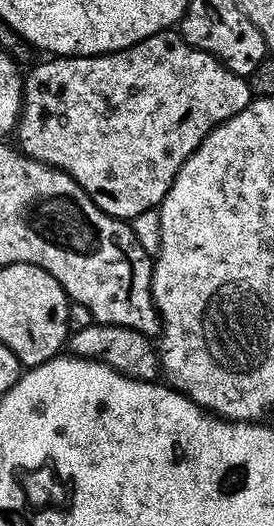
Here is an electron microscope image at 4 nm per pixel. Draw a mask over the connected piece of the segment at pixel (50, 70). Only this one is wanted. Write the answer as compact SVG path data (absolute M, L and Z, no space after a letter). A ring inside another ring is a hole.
M173 31L161 33L158 37L152 37L150 41L144 41L118 53L105 53L101 57L62 57L46 61L49 62L39 66L27 77L23 116L19 122L19 134L21 133L19 148L26 157L42 161L45 165L52 165L54 169L62 169L64 173L70 173L89 192L99 209L102 209L107 216L116 217L117 220L126 223L131 223L144 213L154 212L161 206L165 202L165 196L177 182L177 176L181 174L185 162L197 154L197 150L213 134L213 130L240 115L255 100L255 94L249 90L250 82L246 78L232 73L222 61L218 61L210 53L191 47L184 37Z

